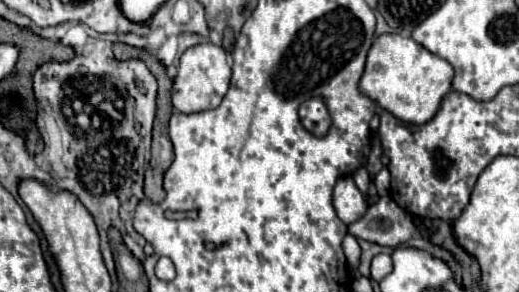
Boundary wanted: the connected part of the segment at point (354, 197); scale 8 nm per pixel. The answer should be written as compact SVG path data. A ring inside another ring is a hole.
M344 176L336 182L334 208L344 224L352 224L352 220L360 220L360 216L364 216L364 208L368 208L368 204L362 192L356 188L352 176Z

